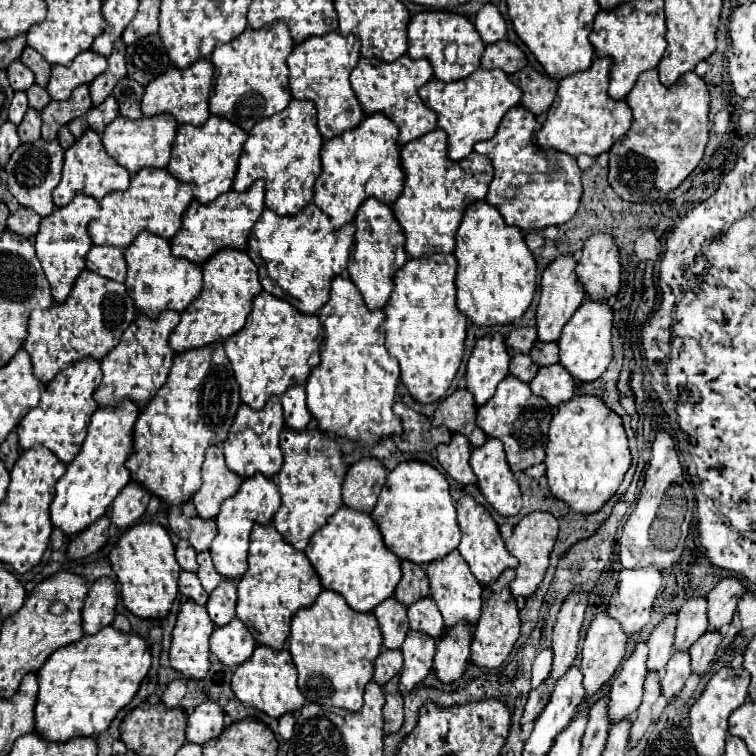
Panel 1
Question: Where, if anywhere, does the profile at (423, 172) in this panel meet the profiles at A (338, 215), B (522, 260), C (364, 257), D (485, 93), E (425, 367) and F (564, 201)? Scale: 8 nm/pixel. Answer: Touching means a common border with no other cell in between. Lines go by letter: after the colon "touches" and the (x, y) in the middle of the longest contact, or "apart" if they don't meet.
A: touches (403, 172)
B: touches (461, 219)
C: touches (401, 230)
D: touches (447, 146)
E: touches (431, 253)
F: touches (491, 164)

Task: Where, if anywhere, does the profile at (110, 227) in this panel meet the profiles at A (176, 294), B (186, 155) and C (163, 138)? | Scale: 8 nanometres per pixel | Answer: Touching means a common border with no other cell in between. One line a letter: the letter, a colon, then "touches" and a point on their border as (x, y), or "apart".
A: touches (149, 232)
B: touches (181, 180)
C: touches (149, 167)

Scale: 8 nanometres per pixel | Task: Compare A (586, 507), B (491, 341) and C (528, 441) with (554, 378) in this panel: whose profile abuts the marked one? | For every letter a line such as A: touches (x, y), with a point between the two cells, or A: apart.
A: touches (563, 401)
B: apart
C: touches (541, 396)

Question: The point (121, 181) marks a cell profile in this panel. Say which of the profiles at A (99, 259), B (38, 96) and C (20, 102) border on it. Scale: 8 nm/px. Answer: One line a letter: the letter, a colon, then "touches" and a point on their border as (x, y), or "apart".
A: apart
B: apart
C: apart

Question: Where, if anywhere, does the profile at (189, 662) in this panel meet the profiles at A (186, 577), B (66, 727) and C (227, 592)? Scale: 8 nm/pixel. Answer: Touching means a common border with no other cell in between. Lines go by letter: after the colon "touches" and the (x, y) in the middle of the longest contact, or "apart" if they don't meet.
A: touches (195, 601)
B: apart
C: touches (209, 615)

